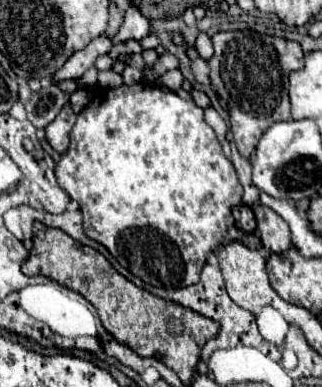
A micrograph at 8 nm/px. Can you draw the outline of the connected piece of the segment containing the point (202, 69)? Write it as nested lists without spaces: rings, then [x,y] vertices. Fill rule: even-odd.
[[[197,57],[193,63],[191,63],[191,69],[193,69],[193,75],[199,83],[207,85],[209,83],[209,63],[201,57]]]

